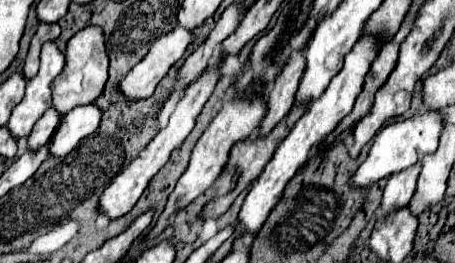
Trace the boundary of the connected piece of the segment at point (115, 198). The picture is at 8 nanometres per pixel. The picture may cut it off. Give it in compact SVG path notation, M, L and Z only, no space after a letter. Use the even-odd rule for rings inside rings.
M210 64L208 70L206 70L196 82L192 82L192 84L186 88L182 100L178 102L176 110L172 112L172 116L170 116L170 120L168 120L168 126L162 128L162 130L150 140L150 144L138 154L138 158L136 158L134 162L130 162L130 164L112 180L110 186L106 186L108 190L102 192L100 204L98 204L98 212L100 212L100 214L108 216L110 220L116 220L116 218L120 218L120 216L124 216L124 214L128 214L128 212L132 210L132 206L138 202L140 194L142 194L144 188L148 186L150 178L168 162L170 152L172 152L174 148L178 148L178 146L186 140L186 136L192 132L194 122L196 122L196 116L202 112L202 108L204 108L204 104L208 102L208 98L210 98L210 94L212 94L212 90L214 90L214 86L216 86L218 80L220 80L220 68L218 68L216 64Z

